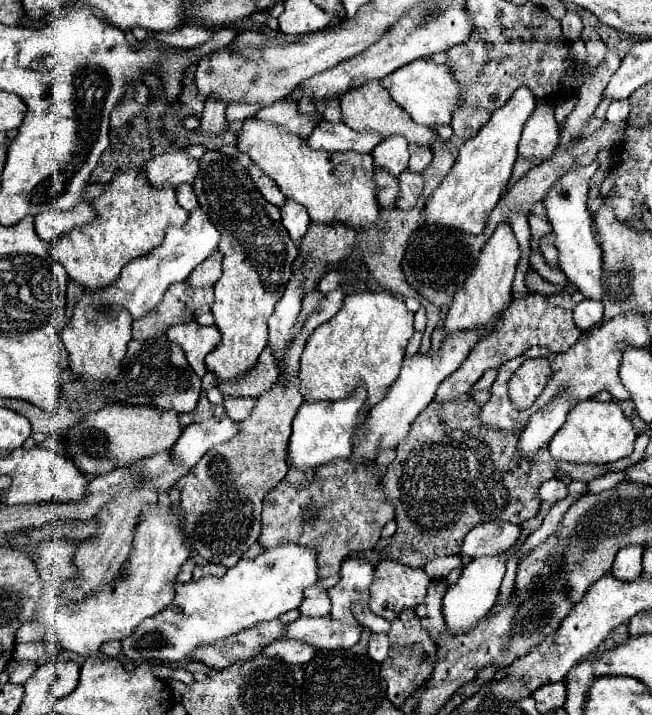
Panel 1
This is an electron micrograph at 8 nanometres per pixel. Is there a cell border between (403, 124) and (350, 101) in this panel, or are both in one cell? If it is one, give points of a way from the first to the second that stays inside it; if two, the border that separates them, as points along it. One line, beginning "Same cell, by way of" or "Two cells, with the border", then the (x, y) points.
Same cell, by way of (393, 128)

